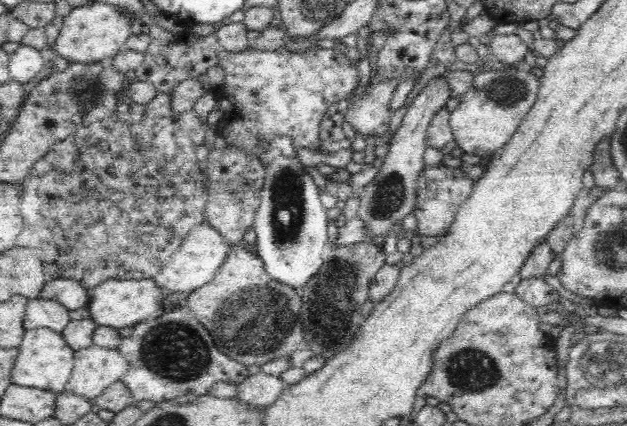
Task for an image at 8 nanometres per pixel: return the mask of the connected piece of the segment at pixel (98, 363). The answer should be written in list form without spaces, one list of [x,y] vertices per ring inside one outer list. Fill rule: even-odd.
[[[95,344],[74,351],[74,366],[65,392],[93,401],[112,383],[119,381],[129,364],[121,352]]]

